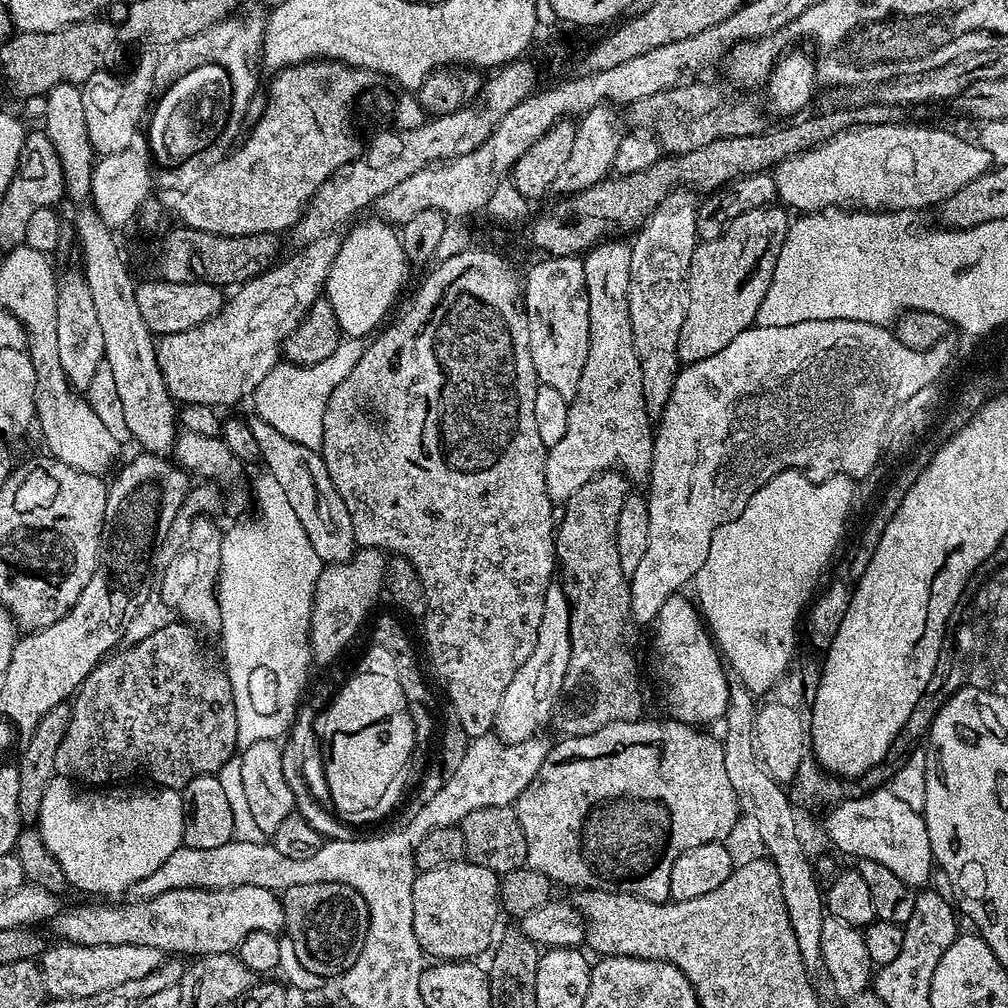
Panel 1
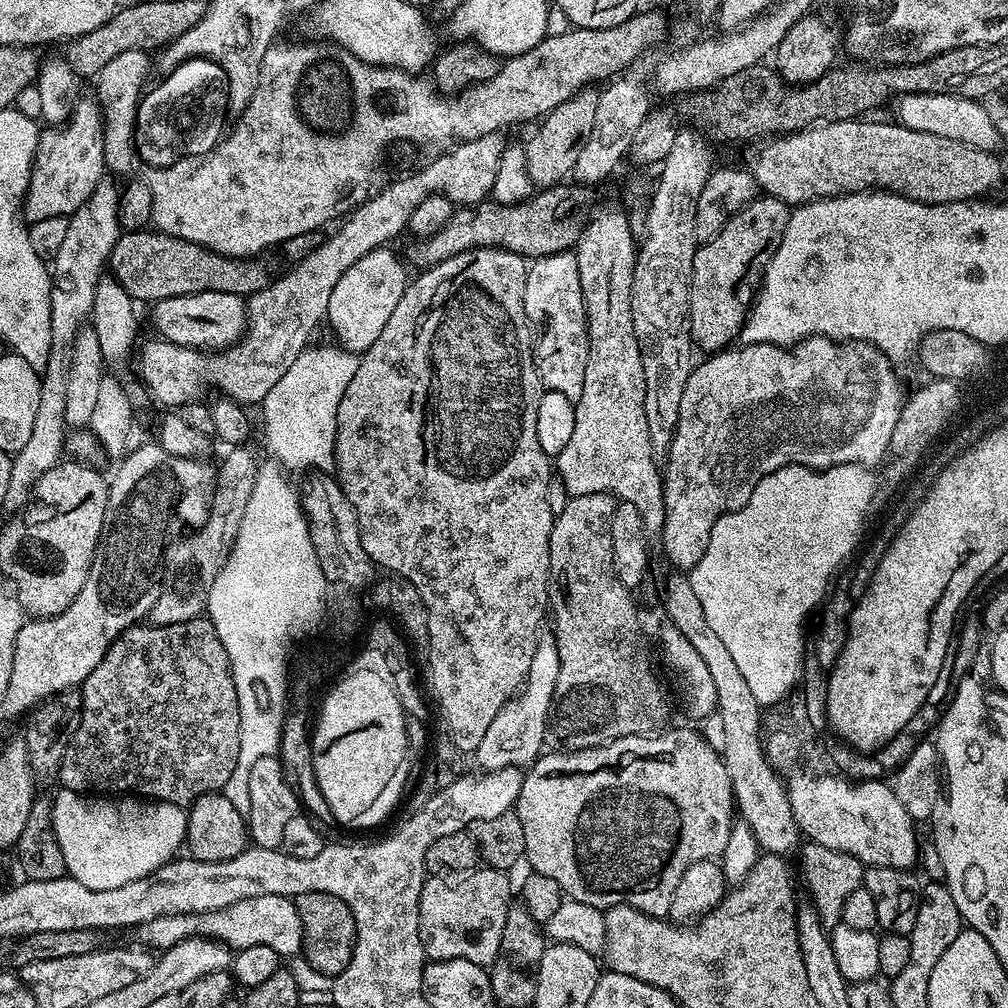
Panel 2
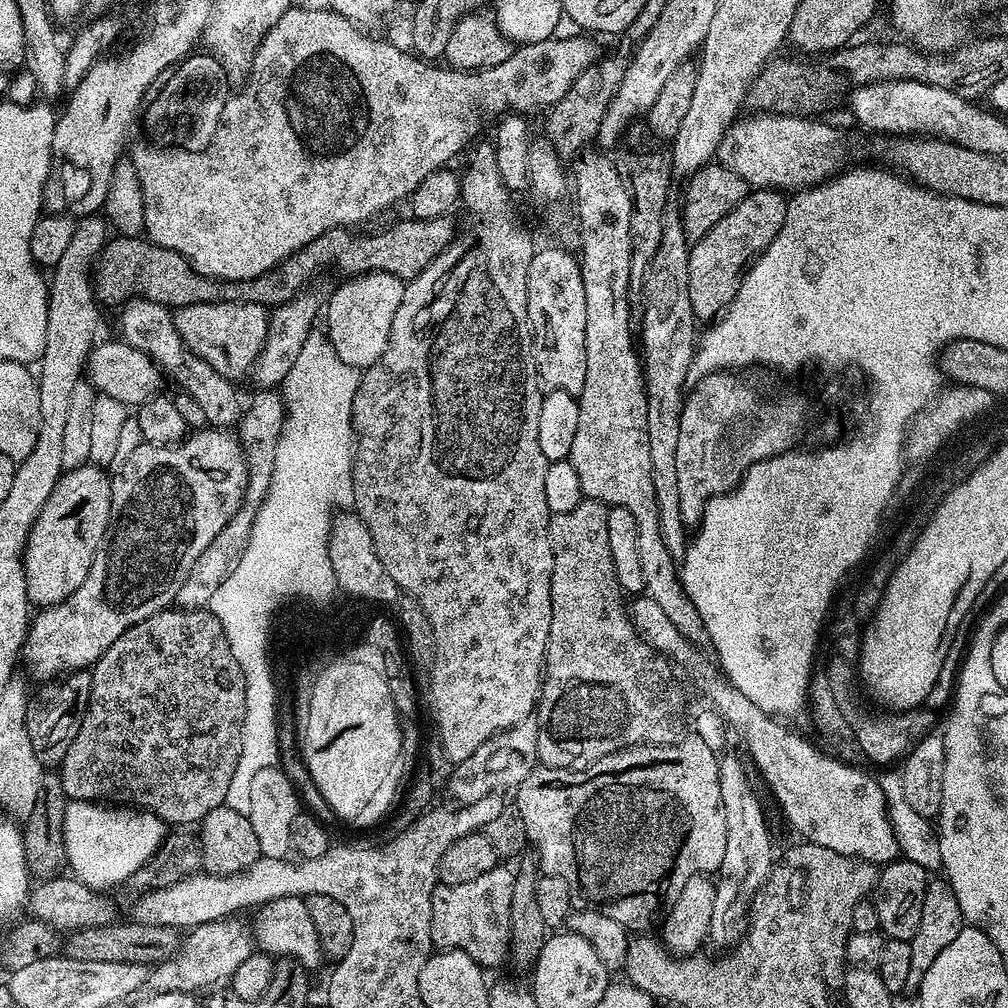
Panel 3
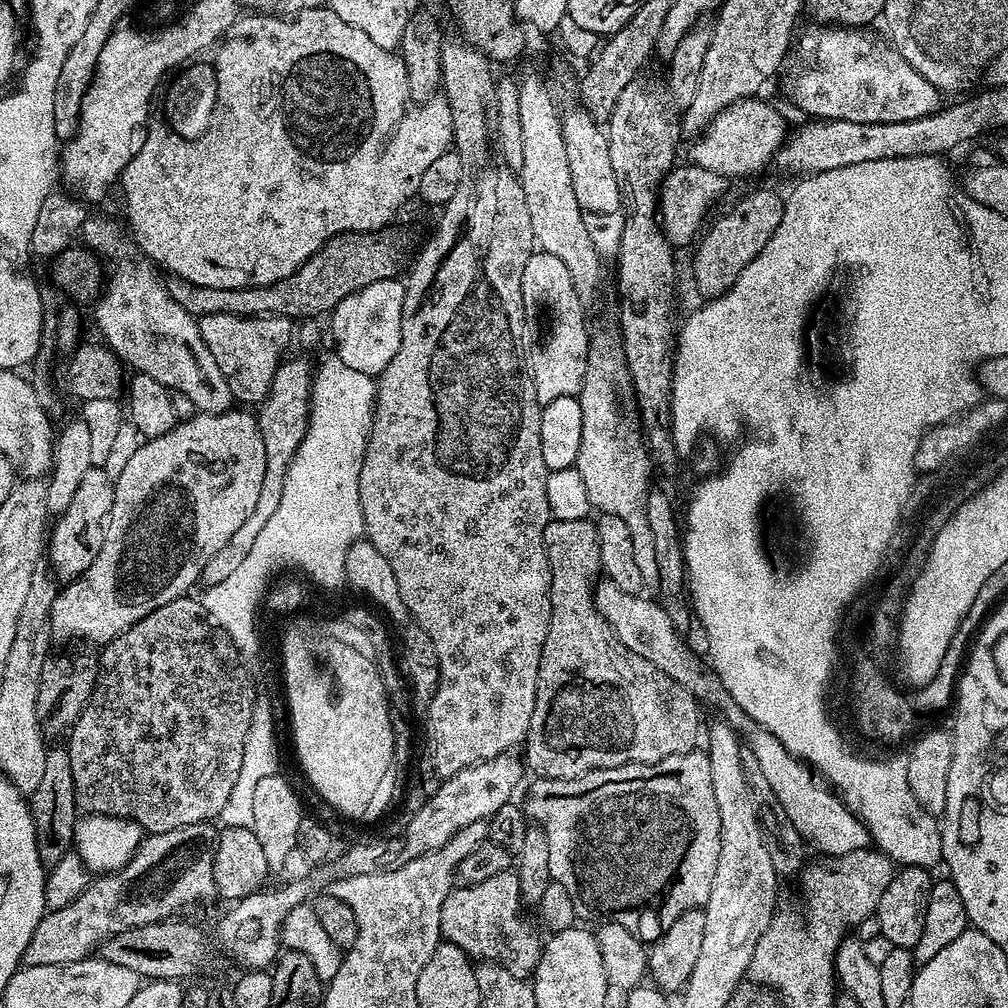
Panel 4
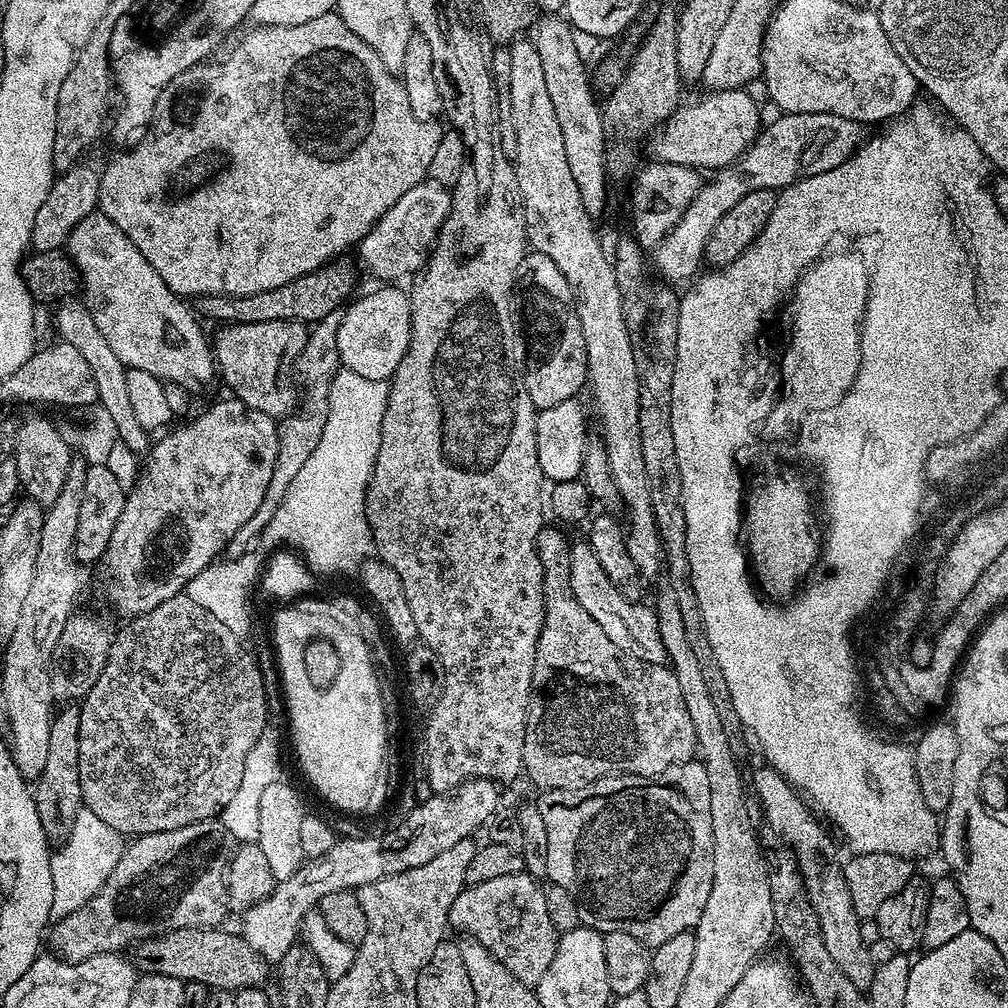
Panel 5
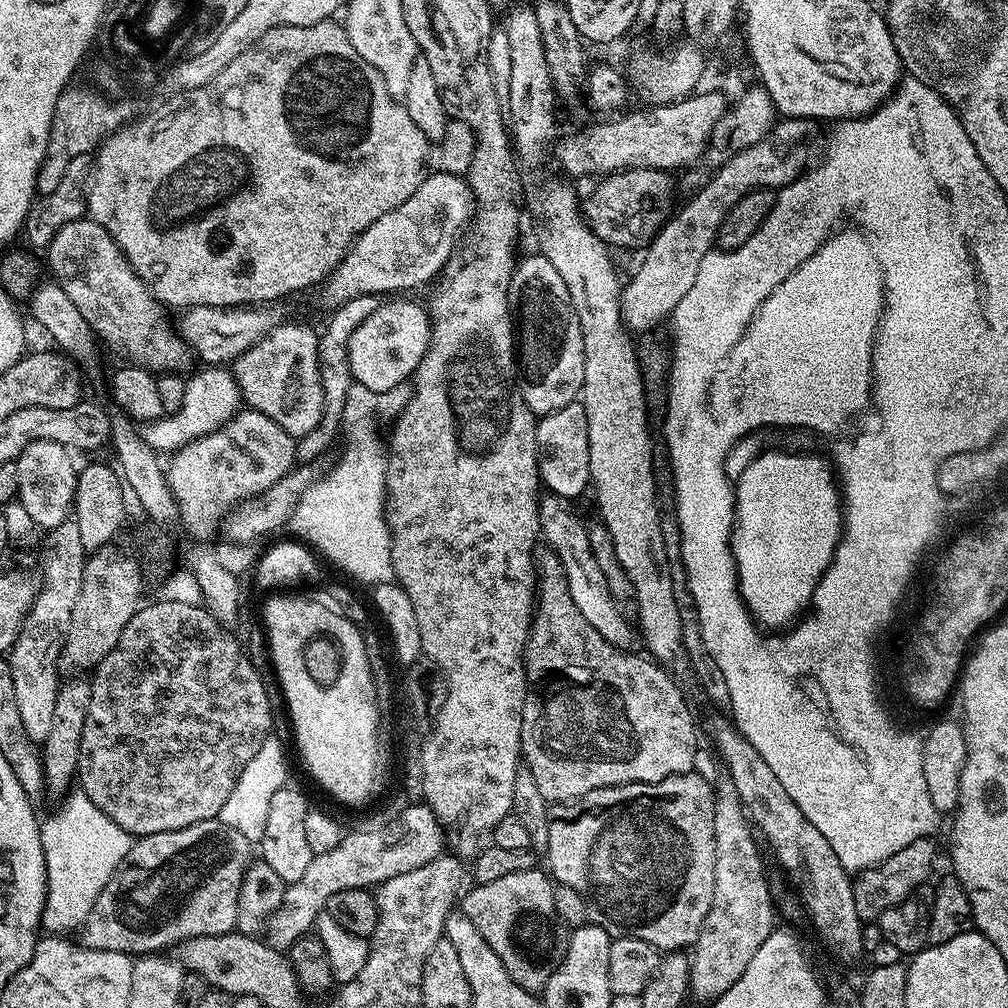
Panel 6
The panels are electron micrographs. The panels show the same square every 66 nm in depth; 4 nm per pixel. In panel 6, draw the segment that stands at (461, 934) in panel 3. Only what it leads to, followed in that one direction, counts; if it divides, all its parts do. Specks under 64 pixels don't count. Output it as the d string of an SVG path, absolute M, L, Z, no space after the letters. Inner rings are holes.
M539 867L518 870L514 874L506 874L494 882L476 884L468 893L463 893L462 912L474 924L482 937L490 944L498 958L505 964L510 978L528 992L539 993L550 982L554 970L564 961L568 949L569 929L556 917L554 910L554 884L547 871Z

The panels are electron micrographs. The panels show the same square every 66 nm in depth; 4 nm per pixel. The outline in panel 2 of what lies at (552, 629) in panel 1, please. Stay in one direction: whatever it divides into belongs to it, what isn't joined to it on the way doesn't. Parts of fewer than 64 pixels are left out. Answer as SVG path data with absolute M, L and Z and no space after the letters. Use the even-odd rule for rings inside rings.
M541 635L534 650L534 659L530 662L528 677L524 680L524 687L504 705L494 718L494 722L490 722L490 730L486 730L486 738L482 738L482 742L476 747L474 759L481 764L479 766L481 769L530 766L541 755L540 747L545 747L546 744L548 712L552 708L556 694L559 665L555 635Z

